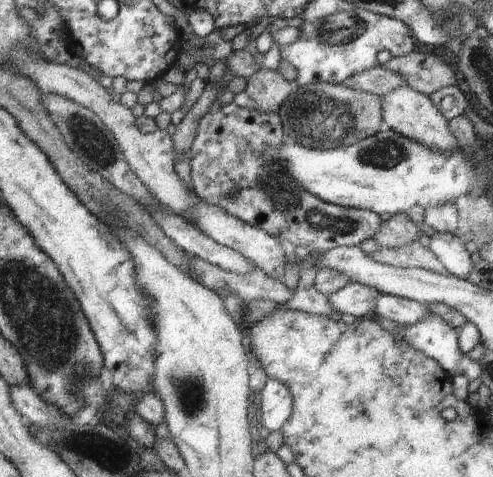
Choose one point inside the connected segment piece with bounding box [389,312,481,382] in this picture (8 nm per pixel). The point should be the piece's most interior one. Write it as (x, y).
(435, 338)

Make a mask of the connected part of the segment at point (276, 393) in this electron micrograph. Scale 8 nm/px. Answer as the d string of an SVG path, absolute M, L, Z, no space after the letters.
M267 378L257 398L255 414L259 418L259 426L267 428L269 432L281 430L293 412L293 398L289 388L275 378Z

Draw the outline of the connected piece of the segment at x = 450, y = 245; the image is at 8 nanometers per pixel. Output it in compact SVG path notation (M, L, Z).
M433 234L429 240L429 252L445 268L445 272L457 280L465 280L475 266L465 244L451 234Z

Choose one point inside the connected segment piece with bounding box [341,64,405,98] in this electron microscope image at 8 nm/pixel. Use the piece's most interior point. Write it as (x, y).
(377, 80)

